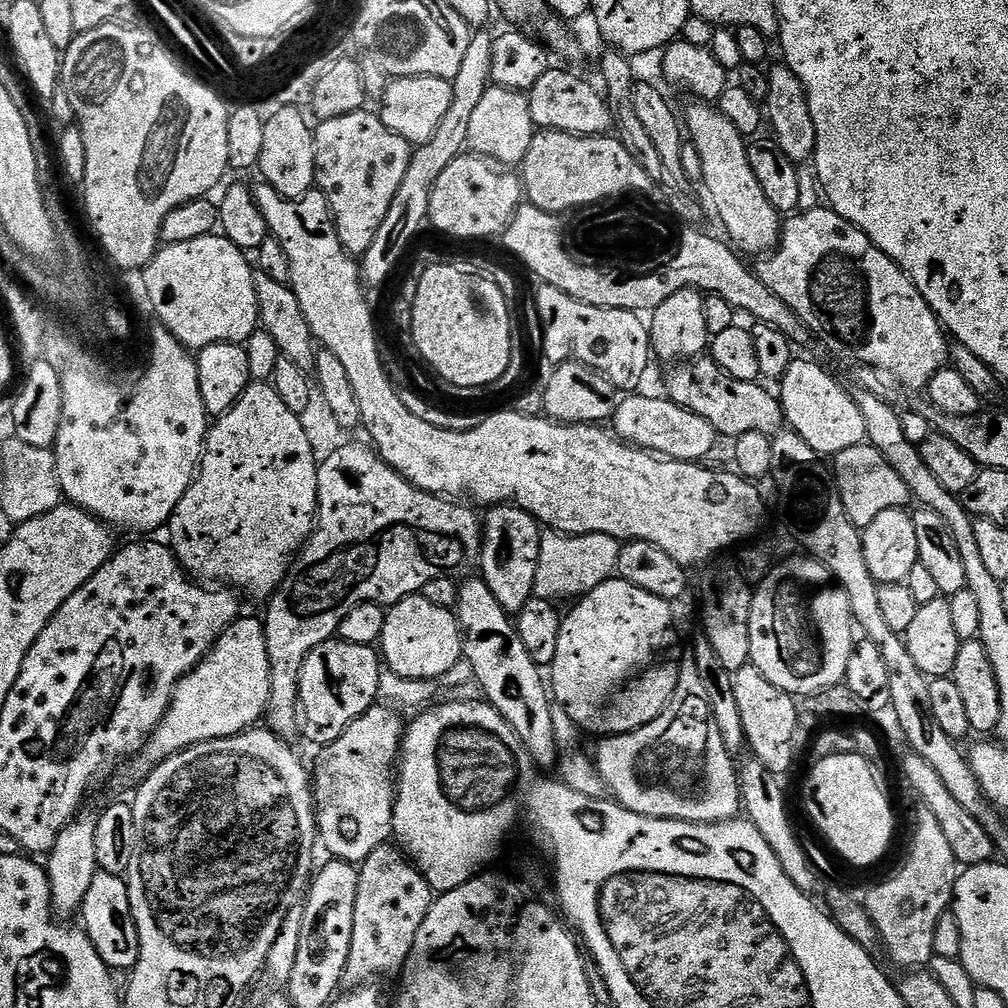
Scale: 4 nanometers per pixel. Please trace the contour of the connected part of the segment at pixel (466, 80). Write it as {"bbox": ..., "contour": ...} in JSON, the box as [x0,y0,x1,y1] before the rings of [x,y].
{"bbox":[362,30,494,285],"contour":[[[488,30],[473,31],[470,46],[466,46],[466,55],[458,74],[453,78],[454,98],[450,98],[450,110],[446,110],[446,118],[438,122],[438,130],[434,130],[434,138],[430,142],[419,145],[410,158],[410,166],[406,170],[406,178],[402,178],[402,186],[398,186],[398,194],[394,194],[394,202],[390,206],[390,214],[386,214],[386,222],[374,234],[374,242],[370,242],[370,250],[362,257],[362,279],[365,285],[384,284],[388,275],[396,268],[396,263],[404,256],[408,243],[416,236],[416,231],[428,220],[430,194],[434,190],[434,182],[442,175],[442,170],[454,162],[465,151],[470,134],[470,117],[474,115],[474,106],[482,102],[482,94],[492,84],[492,67],[494,66],[494,36]]]}

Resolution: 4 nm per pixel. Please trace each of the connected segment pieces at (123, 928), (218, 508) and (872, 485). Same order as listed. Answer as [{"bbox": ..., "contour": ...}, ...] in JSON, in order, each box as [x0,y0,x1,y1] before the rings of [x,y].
[{"bbox":[78,870,140,973],"contour":[[[97,870],[94,882],[90,882],[90,890],[86,890],[86,898],[82,902],[78,916],[79,919],[84,919],[82,921],[84,933],[88,935],[90,942],[94,942],[94,950],[98,950],[102,962],[106,962],[108,968],[117,973],[127,973],[140,961],[138,926],[130,910],[128,882],[124,876]]]},{"bbox":[170,382,318,602],"contour":[[[252,382],[235,406],[209,427],[196,478],[182,502],[178,502],[170,521],[172,553],[189,577],[200,582],[220,580],[216,582],[223,582],[241,593],[244,591],[261,602],[276,593],[293,560],[308,543],[318,519],[318,455],[312,449],[304,422],[286,406],[271,383]]]},{"bbox":[834,442,910,530],"contour":[[[865,442],[858,446],[850,446],[850,450],[842,450],[834,457],[834,475],[836,489],[840,492],[842,506],[850,518],[850,522],[863,530],[868,527],[882,510],[891,508],[907,509],[910,504],[910,493],[906,482],[898,478],[894,466],[882,458],[877,448]]]}]

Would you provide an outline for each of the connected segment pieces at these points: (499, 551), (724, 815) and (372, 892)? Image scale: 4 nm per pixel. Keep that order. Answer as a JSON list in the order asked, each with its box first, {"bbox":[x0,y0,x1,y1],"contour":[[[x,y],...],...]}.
[{"bbox":[478,503,542,614],"contour":[[[515,503],[497,504],[487,509],[488,517],[482,520],[482,543],[478,553],[479,575],[490,586],[490,594],[498,598],[498,602],[509,614],[518,614],[522,606],[534,596],[534,574],[538,570],[538,550],[540,549],[540,534],[542,525],[535,520],[531,512],[516,507]]]},{"bbox":[594,654,741,824],"contour":[[[688,654],[680,660],[678,686],[670,702],[646,726],[620,736],[605,736],[599,741],[594,763],[604,780],[611,799],[639,816],[685,820],[691,824],[713,824],[733,819],[741,811],[740,777],[734,758],[722,746],[722,734],[718,734],[718,722],[714,722],[714,710],[710,710],[710,698],[694,666],[694,658]]]},{"bbox":[344,843,434,986],"contour":[[[391,843],[378,846],[378,850],[359,865],[359,870],[358,898],[354,902],[354,938],[350,938],[350,958],[344,971],[344,984],[348,986],[363,986],[375,981],[375,976],[399,977],[403,973],[404,964],[412,953],[414,938],[418,938],[418,930],[422,922],[426,922],[426,914],[432,909],[434,899],[433,890],[423,874],[399,847]]]}]

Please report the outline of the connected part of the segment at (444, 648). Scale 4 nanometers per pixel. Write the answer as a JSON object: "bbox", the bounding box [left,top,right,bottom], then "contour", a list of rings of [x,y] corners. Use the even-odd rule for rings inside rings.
{"bbox":[378,594,464,681],"contour":[[[422,594],[405,596],[387,609],[378,648],[386,668],[394,674],[404,679],[437,681],[462,659],[464,651],[455,615],[442,606],[434,606]]]}

